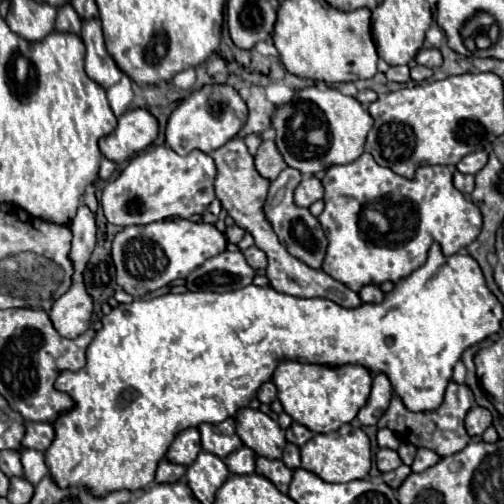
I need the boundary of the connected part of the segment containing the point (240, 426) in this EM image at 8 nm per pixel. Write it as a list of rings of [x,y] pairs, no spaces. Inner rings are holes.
[[[240,409],[236,415],[236,431],[246,447],[250,447],[256,455],[268,459],[280,459],[282,449],[276,441],[286,441],[284,431],[278,421],[270,419],[262,411],[256,409]]]

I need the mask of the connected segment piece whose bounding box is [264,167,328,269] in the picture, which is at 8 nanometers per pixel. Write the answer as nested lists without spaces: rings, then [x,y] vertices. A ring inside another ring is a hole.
[[[286,167],[270,185],[270,193],[268,193],[268,201],[266,201],[266,207],[264,207],[264,213],[268,215],[280,243],[286,245],[288,253],[296,259],[300,259],[302,263],[306,263],[308,267],[312,269],[320,269],[322,267],[322,261],[326,257],[326,235],[318,223],[318,219],[308,211],[308,209],[302,209],[302,207],[296,207],[294,205],[294,189],[298,187],[298,183],[302,181],[302,173],[292,169],[292,167]]]

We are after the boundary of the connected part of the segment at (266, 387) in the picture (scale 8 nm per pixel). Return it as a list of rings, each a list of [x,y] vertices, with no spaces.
[[[268,381],[258,389],[258,401],[260,403],[272,403],[274,399],[276,399],[276,385],[272,381]]]

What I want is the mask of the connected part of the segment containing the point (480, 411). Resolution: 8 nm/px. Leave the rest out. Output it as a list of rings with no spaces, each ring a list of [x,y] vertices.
[[[474,405],[472,411],[468,411],[468,415],[466,415],[466,431],[468,431],[470,437],[482,435],[490,425],[492,425],[492,415],[490,415],[488,409]]]

